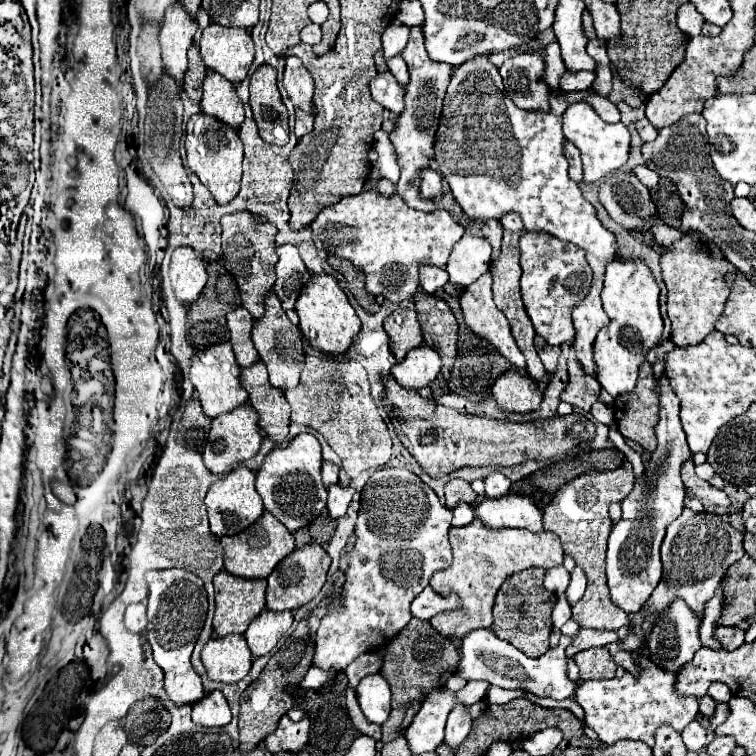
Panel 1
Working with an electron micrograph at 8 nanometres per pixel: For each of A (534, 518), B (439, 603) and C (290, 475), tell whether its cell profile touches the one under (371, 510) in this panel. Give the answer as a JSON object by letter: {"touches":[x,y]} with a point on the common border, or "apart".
{"A":"apart","B":{"touches":[412,600]},"C":"apart"}

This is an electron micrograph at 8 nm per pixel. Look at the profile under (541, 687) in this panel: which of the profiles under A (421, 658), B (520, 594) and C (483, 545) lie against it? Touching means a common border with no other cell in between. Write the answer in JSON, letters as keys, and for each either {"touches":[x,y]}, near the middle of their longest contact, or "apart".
{"A":{"touches":[458,662]},"B":{"touches":[517,647]},"C":{"touches":[476,629]}}

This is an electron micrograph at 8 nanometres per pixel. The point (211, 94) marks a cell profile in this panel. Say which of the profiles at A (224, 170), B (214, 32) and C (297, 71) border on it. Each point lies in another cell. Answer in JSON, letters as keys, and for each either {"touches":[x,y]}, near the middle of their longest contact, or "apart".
{"A":{"touches":[219,120]},"B":{"touches":[222,76]},"C":"apart"}

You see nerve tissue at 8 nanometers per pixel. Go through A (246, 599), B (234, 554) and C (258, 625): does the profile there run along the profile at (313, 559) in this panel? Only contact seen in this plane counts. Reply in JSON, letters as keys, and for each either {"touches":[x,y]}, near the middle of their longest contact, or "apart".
{"A":{"touches":[265,593]},"B":{"touches":[280,561]},"C":{"touches":[278,611]}}

